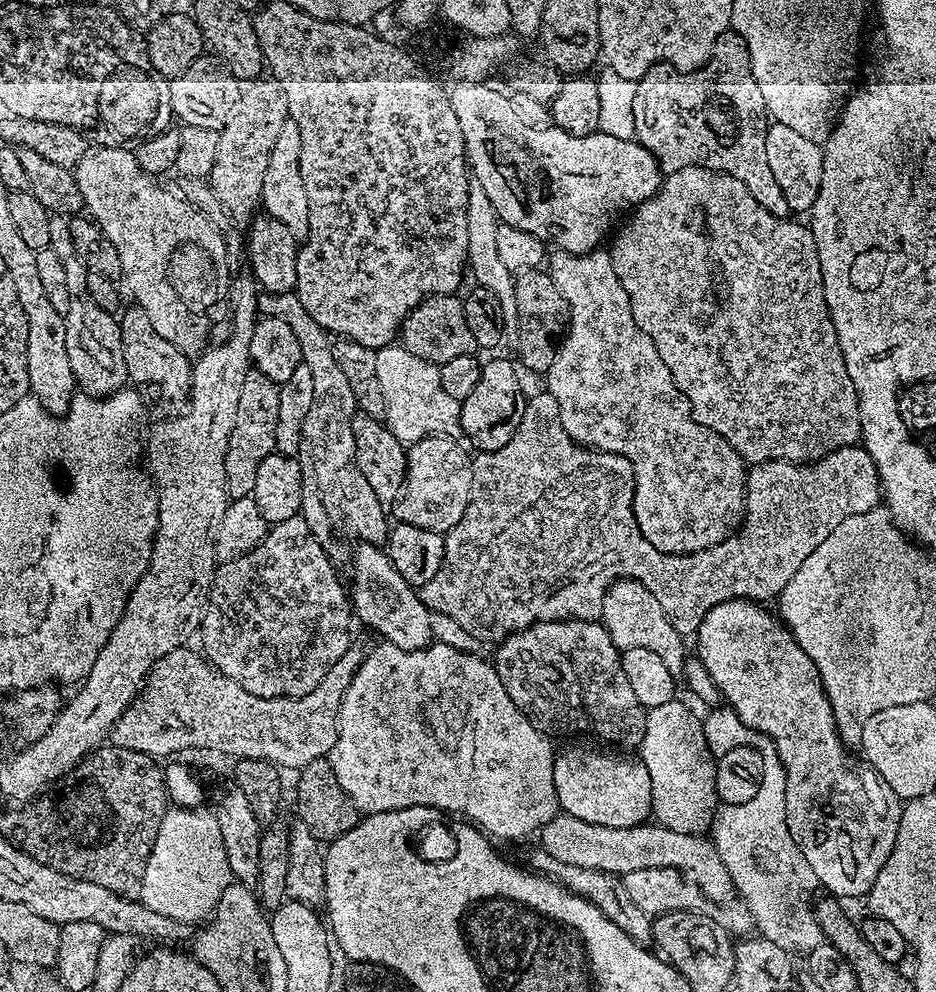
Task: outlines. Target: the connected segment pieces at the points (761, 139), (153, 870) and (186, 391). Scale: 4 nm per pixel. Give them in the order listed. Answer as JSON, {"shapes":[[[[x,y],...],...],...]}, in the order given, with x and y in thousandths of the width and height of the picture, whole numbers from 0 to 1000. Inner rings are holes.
{"shapes":[[[[784,31],[772,32],[763,46],[759,59],[740,73],[729,73],[724,69],[700,65],[685,81],[679,82],[677,100],[678,142],[685,145],[703,163],[706,174],[723,173],[730,169],[753,169],[774,173],[788,179],[806,200],[823,216],[838,220],[844,211],[823,166],[818,163],[818,135],[823,118],[821,108],[810,91],[810,83],[803,74],[801,50],[797,42]]],[[[182,815],[178,821],[174,823],[173,833],[170,834],[169,843],[165,849],[165,857],[161,858],[161,863],[157,869],[156,881],[153,882],[153,895],[149,902],[151,910],[159,913],[160,917],[165,917],[166,920],[173,921],[179,925],[186,925],[187,928],[194,928],[200,931],[208,931],[207,929],[212,928],[212,930],[215,930],[230,918],[232,909],[236,907],[237,901],[247,889],[248,882],[241,864],[240,849],[237,847],[237,839],[233,834],[230,822],[224,819],[220,821],[218,817]]],[[[149,308],[140,309],[134,309],[127,320],[130,358],[135,360],[138,384],[142,388],[151,387],[145,389],[159,391],[171,399],[204,400],[206,364],[198,355],[190,353],[186,345],[177,345],[177,341],[165,333],[165,325],[160,325],[160,317],[156,317],[156,313]]]]}

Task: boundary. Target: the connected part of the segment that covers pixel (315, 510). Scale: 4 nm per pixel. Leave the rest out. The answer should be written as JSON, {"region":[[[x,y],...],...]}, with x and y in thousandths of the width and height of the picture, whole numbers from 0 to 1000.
{"region":[[[286,296],[281,300],[283,301],[282,310],[286,314],[285,318],[297,323],[304,323],[310,331],[318,337],[318,343],[324,350],[324,370],[329,371],[335,381],[335,409],[323,429],[323,446],[318,461],[323,474],[324,519],[329,522],[343,520],[344,523],[351,524],[353,527],[360,528],[361,531],[369,532],[372,536],[377,536],[381,540],[379,542],[381,545],[403,550],[409,549],[415,542],[417,527],[415,528],[413,522],[410,521],[411,509],[404,506],[400,494],[395,494],[395,486],[391,486],[387,474],[382,474],[380,432],[378,430],[378,424],[382,418],[382,404],[378,393],[374,393],[374,385],[370,385],[370,377],[365,377],[363,366],[357,361],[356,348],[350,347],[351,336],[347,335],[344,329],[340,329],[340,325],[335,325],[335,321],[331,321],[331,317],[327,317],[323,304],[315,296],[306,298]]]}

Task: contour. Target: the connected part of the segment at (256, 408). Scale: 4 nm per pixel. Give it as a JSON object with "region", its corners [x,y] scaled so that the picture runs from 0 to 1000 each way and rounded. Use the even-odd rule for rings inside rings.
{"region":[[[272,373],[266,374],[259,389],[259,402],[254,405],[254,421],[246,438],[246,450],[241,454],[241,486],[248,504],[267,500],[271,486],[276,486],[276,470],[295,455],[297,438],[297,407],[299,388]]]}

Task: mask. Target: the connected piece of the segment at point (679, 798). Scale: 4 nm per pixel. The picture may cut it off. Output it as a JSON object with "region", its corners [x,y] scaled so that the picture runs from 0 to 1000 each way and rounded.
{"region":[[[720,704],[707,712],[691,715],[690,740],[686,744],[682,755],[683,765],[688,767],[690,776],[694,776],[694,792],[697,793],[697,817],[700,830],[706,831],[712,837],[720,837],[724,841],[747,843],[755,840],[761,831],[759,846],[767,857],[776,877],[780,877],[787,900],[795,902],[794,910],[801,916],[801,922],[807,934],[812,935],[811,943],[815,947],[827,950],[827,954],[835,954],[843,962],[862,962],[880,948],[880,936],[870,918],[868,902],[877,889],[870,879],[870,873],[861,867],[861,861],[848,849],[844,841],[841,825],[841,800],[837,789],[831,788],[825,780],[817,781],[814,792],[801,808],[792,810],[775,810],[767,816],[765,800],[765,768],[784,755],[800,753],[806,745],[806,739],[799,734],[785,717],[777,712],[760,715],[754,721],[752,732],[748,726],[726,707]]]}

